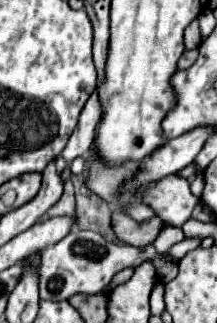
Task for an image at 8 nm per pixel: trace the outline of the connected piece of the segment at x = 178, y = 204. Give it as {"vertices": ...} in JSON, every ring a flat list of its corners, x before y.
{"vertices":[[172,174,144,188,142,204,152,206,162,222,170,226,182,226,190,218,194,206,198,204,198,198,192,196,188,180]]}

